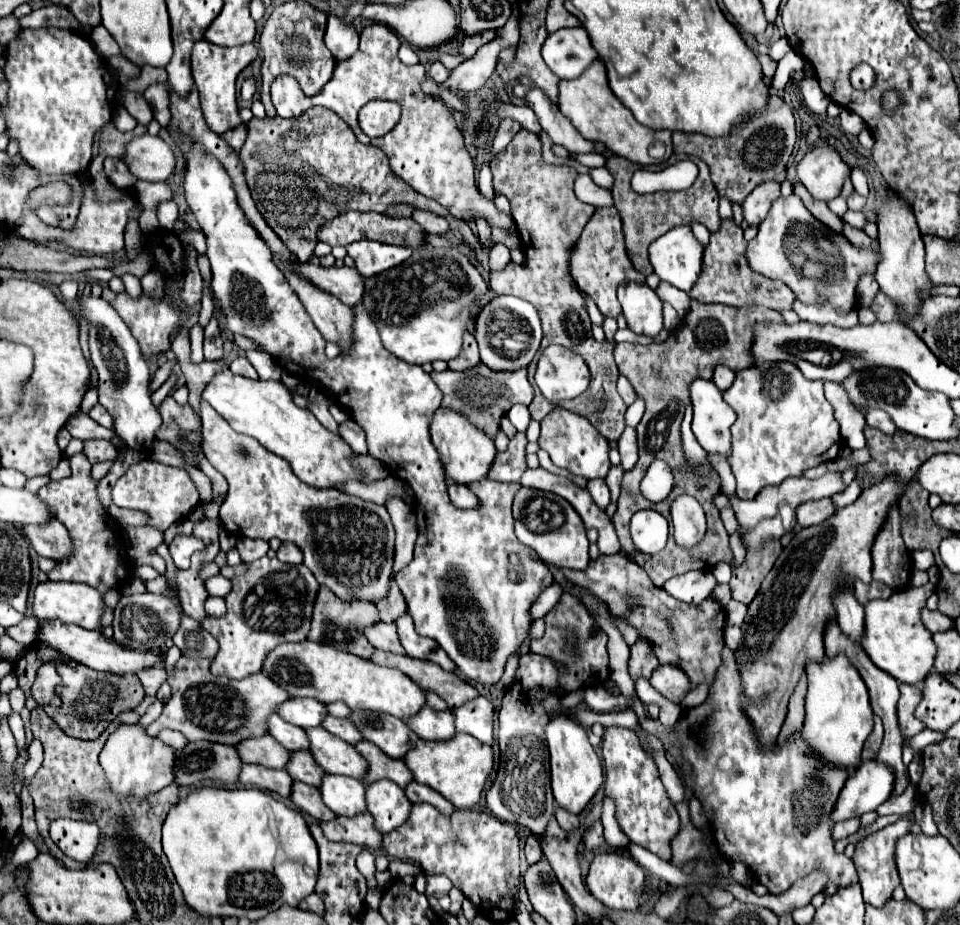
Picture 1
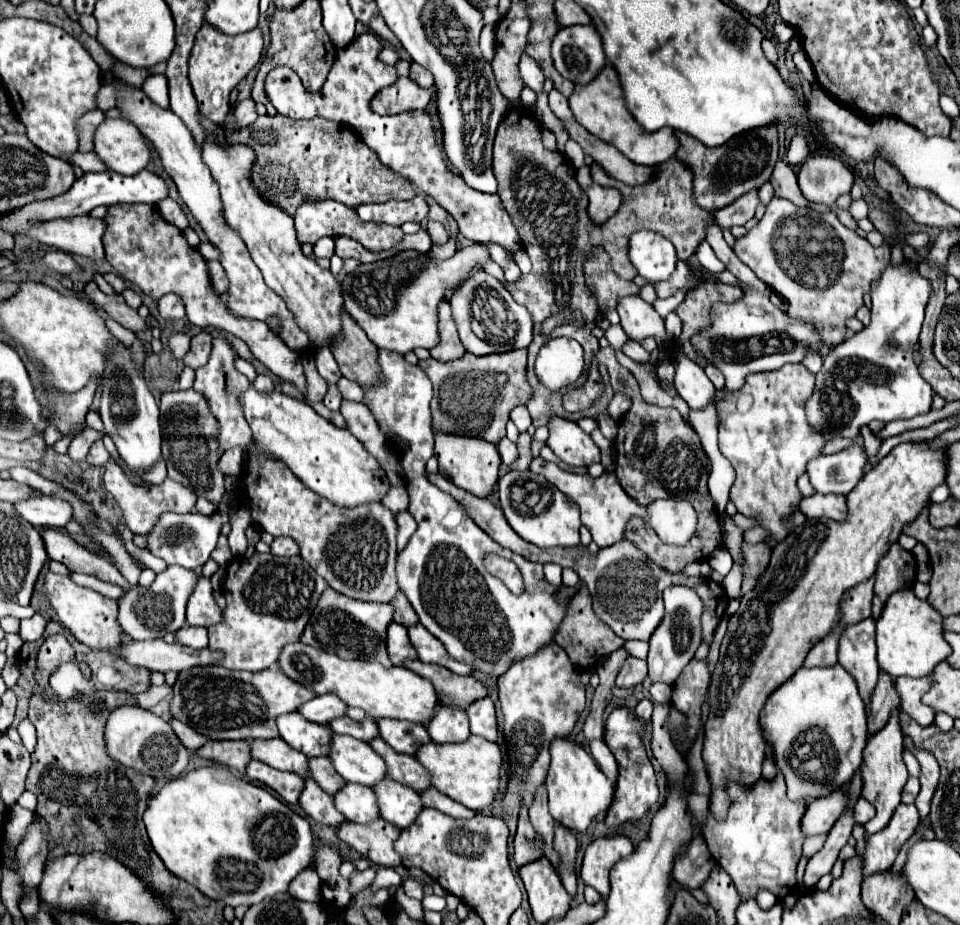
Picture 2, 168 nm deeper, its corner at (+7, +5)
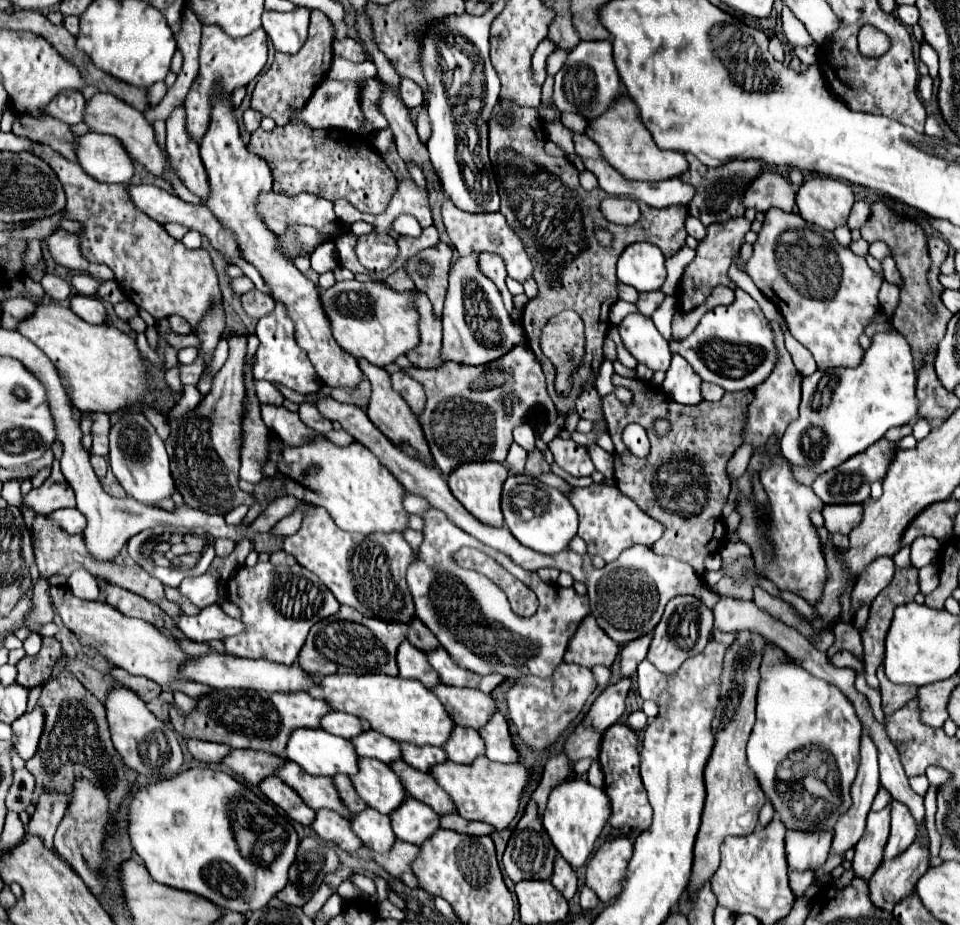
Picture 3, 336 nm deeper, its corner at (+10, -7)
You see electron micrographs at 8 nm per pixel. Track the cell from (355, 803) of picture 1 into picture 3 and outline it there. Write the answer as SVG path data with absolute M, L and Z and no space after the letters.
M367 807L363 813L355 815L351 819L351 827L357 833L357 837L377 853L389 853L393 847L393 841L397 841L393 829L391 829L391 819L389 815L377 813L375 809Z

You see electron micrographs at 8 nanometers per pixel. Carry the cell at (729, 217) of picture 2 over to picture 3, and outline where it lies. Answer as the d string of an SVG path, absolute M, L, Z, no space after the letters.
M735 217L723 223L713 223L707 227L707 235L705 241L699 241L697 245L697 255L691 261L691 265L685 269L683 279L679 283L679 289L675 291L677 297L677 309L683 313L693 311L697 305L701 305L713 287L717 285L727 285L731 289L735 289L737 285L729 279L729 267L733 263L733 257L739 253L741 245L745 243L745 233L751 229L751 223L745 217Z

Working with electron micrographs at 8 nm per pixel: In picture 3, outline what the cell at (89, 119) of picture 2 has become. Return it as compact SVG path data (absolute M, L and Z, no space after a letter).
M31 115L15 117L11 133L19 135L19 137L27 137L27 139L37 141L37 143L51 145L61 155L65 155L65 159L75 161L75 153L73 153L73 147L71 147L71 143L75 141L75 135L71 133L69 125L65 125L57 119L51 119L51 117L35 119Z

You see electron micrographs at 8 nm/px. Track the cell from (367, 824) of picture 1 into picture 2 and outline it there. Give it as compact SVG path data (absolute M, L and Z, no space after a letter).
M382 817L370 821L368 825L344 821L334 827L336 835L356 849L364 859L380 865L380 867L398 867L400 855L394 851L392 843L398 839L400 829L386 823Z

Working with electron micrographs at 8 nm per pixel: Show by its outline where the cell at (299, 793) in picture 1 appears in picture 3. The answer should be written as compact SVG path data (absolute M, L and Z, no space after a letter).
M321 809L317 811L317 817L311 825L311 829L325 841L331 841L335 845L339 845L345 853L357 853L363 847L363 841L359 837L355 837L349 819L329 811L329 809Z

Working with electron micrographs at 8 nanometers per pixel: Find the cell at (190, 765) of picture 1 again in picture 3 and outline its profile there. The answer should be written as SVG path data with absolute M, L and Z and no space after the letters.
M235 749L229 757L223 759L223 763L243 775L247 783L257 785L261 779L275 775L277 769L281 769L281 765L285 763L285 759L287 757L261 753L257 749Z

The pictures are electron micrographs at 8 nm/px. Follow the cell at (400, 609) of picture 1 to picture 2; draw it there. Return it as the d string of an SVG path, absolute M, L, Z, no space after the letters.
M402 591L396 593L396 597L392 599L390 605L394 607L394 621L396 621L396 623L400 623L400 625L404 625L404 627L418 623L418 617L416 617L412 605L408 603L408 599L406 599L406 595L404 595Z

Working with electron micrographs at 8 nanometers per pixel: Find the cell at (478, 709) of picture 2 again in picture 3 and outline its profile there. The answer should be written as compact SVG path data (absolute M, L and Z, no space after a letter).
M495 713L493 719L483 727L479 729L483 741L485 741L485 747L487 747L487 757L491 761L497 761L497 763L519 763L519 751L517 747L513 745L513 739L511 739L511 733L509 733L509 725L507 725L507 719L503 717L503 713Z

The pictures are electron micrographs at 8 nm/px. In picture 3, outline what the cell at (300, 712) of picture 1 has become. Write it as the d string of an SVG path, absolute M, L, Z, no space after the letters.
M331 711L329 715L325 715L321 719L321 729L329 731L331 735L345 737L345 739L353 739L353 737L361 735L361 731L363 731L359 717L353 717L343 711Z

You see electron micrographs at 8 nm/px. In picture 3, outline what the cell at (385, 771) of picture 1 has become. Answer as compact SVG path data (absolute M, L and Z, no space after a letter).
M405 761L391 763L391 769L401 777L409 797L423 801L425 805L429 805L439 815L457 813L451 797L437 785L437 781L431 773L417 771L411 765L405 765Z

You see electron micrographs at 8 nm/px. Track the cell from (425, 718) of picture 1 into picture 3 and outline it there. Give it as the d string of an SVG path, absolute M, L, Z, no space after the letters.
M455 727L451 739L443 749L455 763L471 763L479 755L485 755L485 745L481 741L481 735L475 729L465 729L465 727Z

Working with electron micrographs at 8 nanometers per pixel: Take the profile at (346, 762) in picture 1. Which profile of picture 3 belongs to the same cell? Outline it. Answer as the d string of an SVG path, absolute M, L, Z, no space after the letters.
M361 759L359 773L351 777L361 799L383 815L391 815L407 797L401 779L387 763Z

